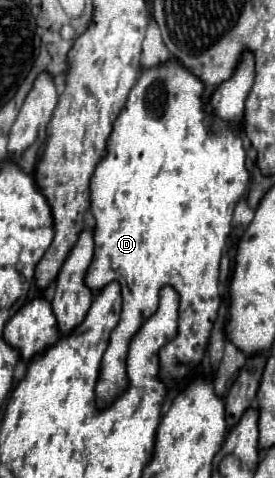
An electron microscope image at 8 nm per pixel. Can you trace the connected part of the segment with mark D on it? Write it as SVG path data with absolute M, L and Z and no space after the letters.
M249 51L241 55L241 61L231 75L211 95L211 113L203 107L205 83L187 71L179 61L169 59L157 67L141 67L139 79L131 89L125 107L119 111L113 131L107 139L107 155L97 163L91 177L91 213L95 217L95 255L87 271L85 283L93 291L103 289L111 281L121 283L123 311L119 325L111 333L109 347L103 355L101 377L97 383L97 405L111 405L127 389L125 357L131 337L139 331L141 323L157 311L159 289L171 285L179 297L179 333L161 349L161 379L167 385L175 385L177 379L189 377L199 365L213 321L219 309L219 261L231 231L233 209L245 195L249 173L245 169L245 149L241 141L241 123L245 115L245 99L253 87L255 61Z

